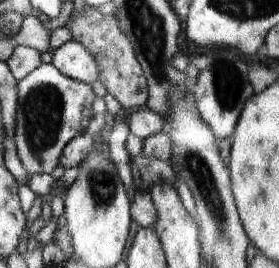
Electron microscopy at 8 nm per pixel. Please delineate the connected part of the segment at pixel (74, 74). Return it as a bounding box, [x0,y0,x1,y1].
[51,41,98,85]

